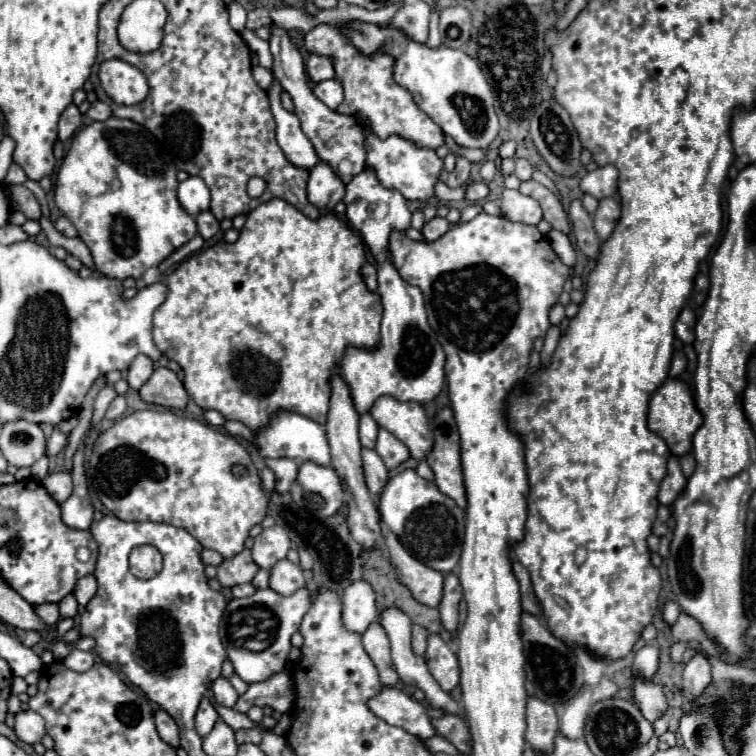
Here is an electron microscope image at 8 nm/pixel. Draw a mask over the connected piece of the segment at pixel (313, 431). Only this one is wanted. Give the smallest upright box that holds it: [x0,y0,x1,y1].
[255,412,331,466]

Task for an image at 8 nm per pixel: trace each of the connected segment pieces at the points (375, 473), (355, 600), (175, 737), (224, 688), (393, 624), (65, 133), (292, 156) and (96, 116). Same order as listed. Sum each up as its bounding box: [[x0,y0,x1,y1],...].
[[361,448,389,494],[341,582,377,634],[155,710,179,750],[211,678,239,708],[379,608,465,718],[59,104,82,140],[267,80,319,170],[87,102,111,122]]

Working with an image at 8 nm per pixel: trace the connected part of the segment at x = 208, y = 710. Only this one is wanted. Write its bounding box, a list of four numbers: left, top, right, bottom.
[195,698,219,736]

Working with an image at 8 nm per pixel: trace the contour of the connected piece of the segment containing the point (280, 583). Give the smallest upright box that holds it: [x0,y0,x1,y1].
[269,560,305,596]

